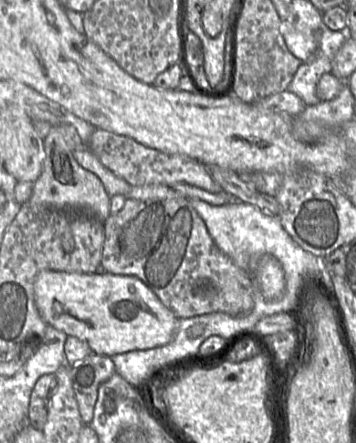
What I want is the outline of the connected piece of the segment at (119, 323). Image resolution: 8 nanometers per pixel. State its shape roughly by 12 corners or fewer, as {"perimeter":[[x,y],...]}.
{"perimeter":[[39,273],[45,323],[113,357],[168,344],[140,279]]}

